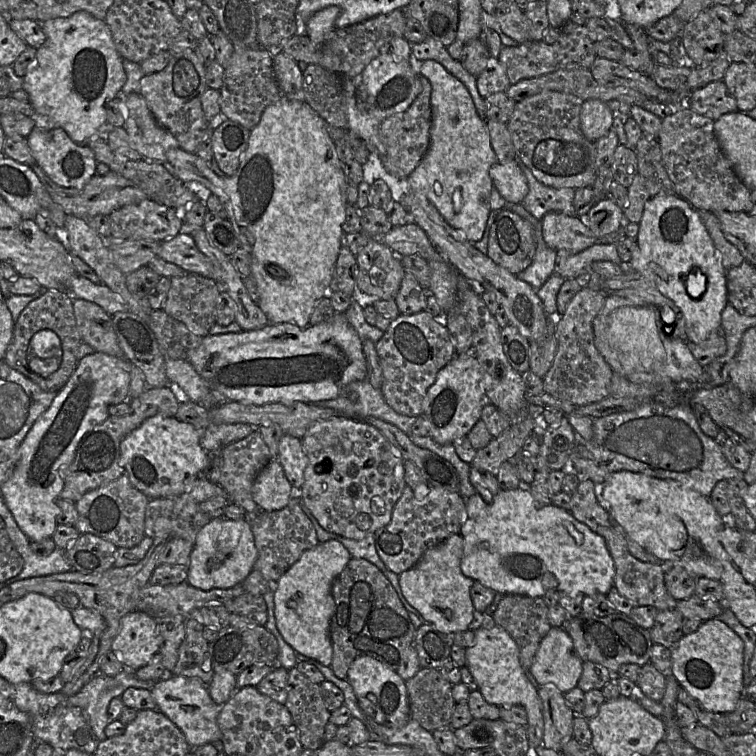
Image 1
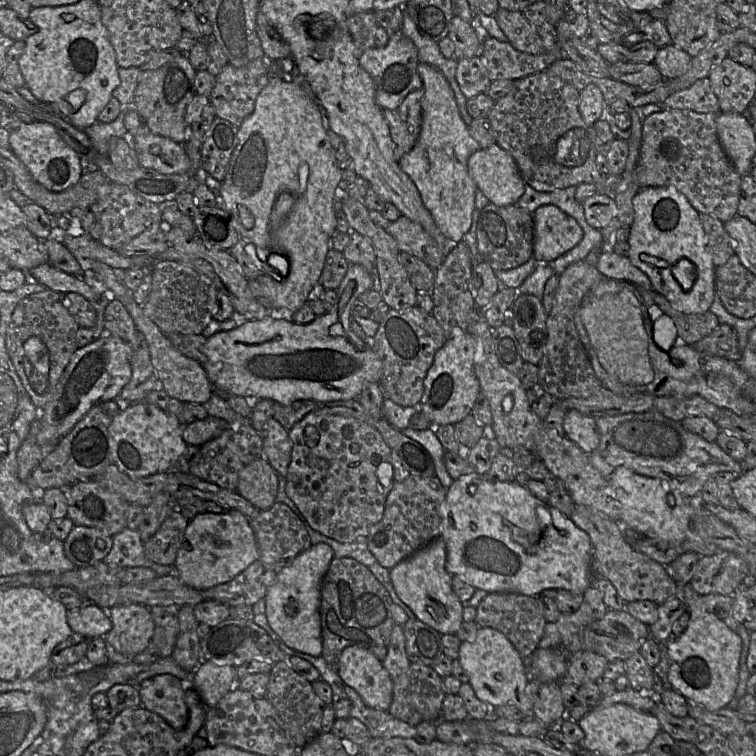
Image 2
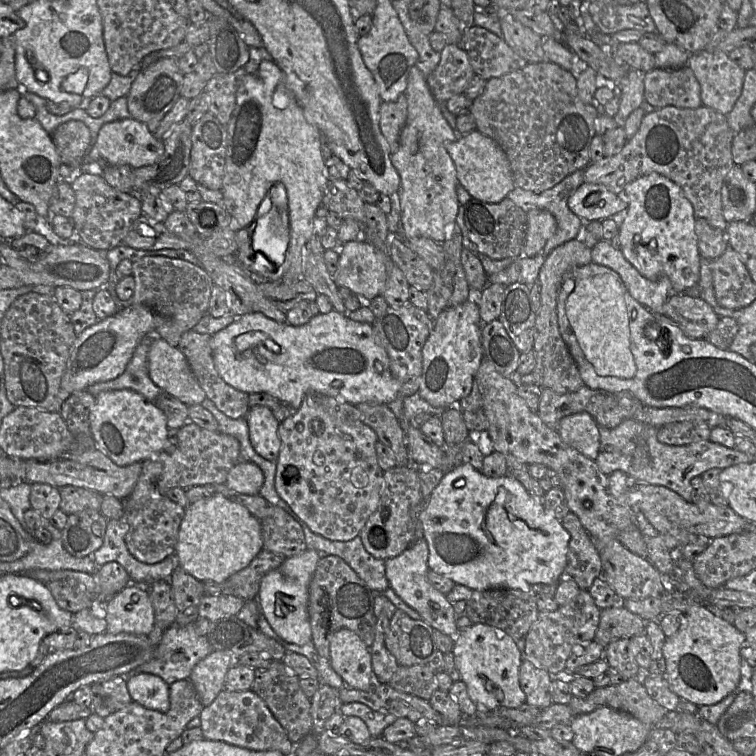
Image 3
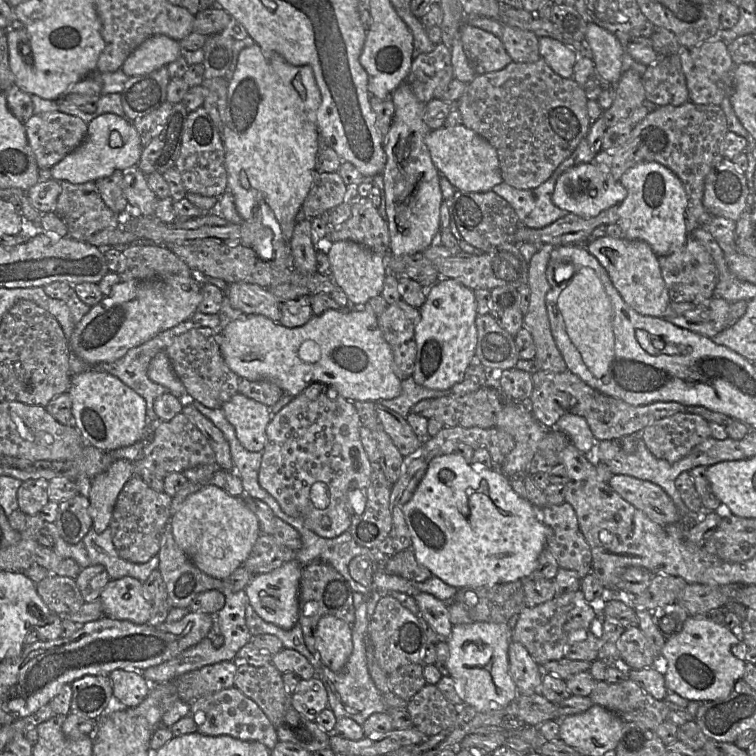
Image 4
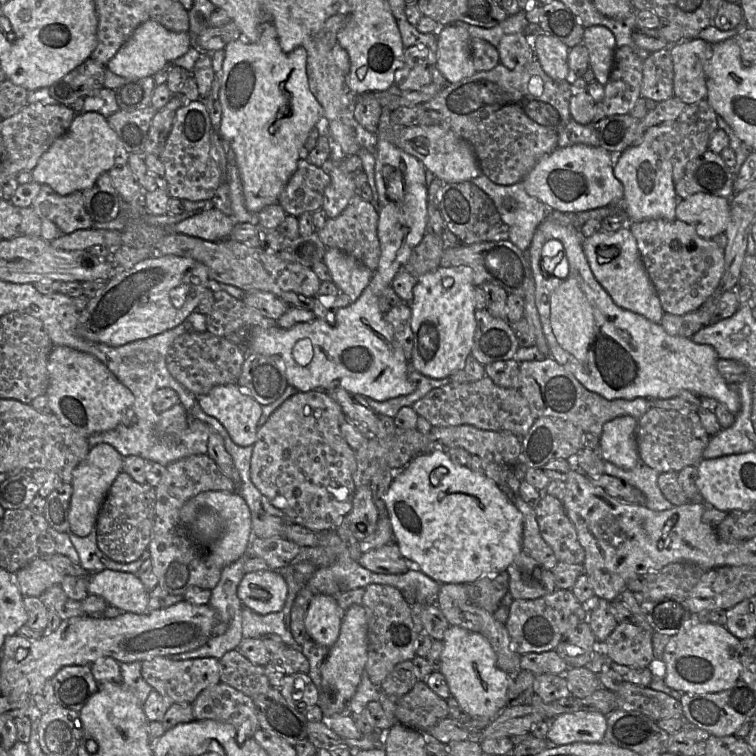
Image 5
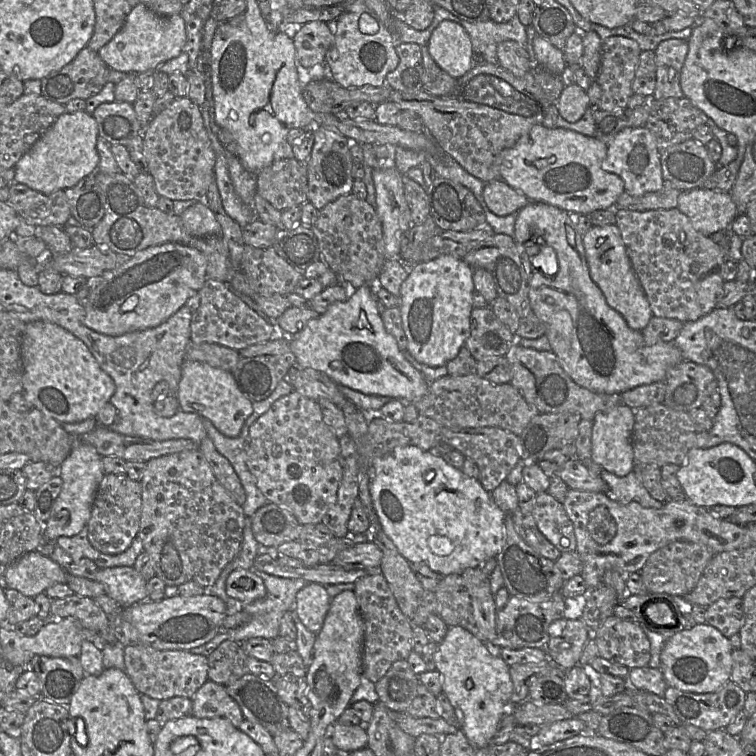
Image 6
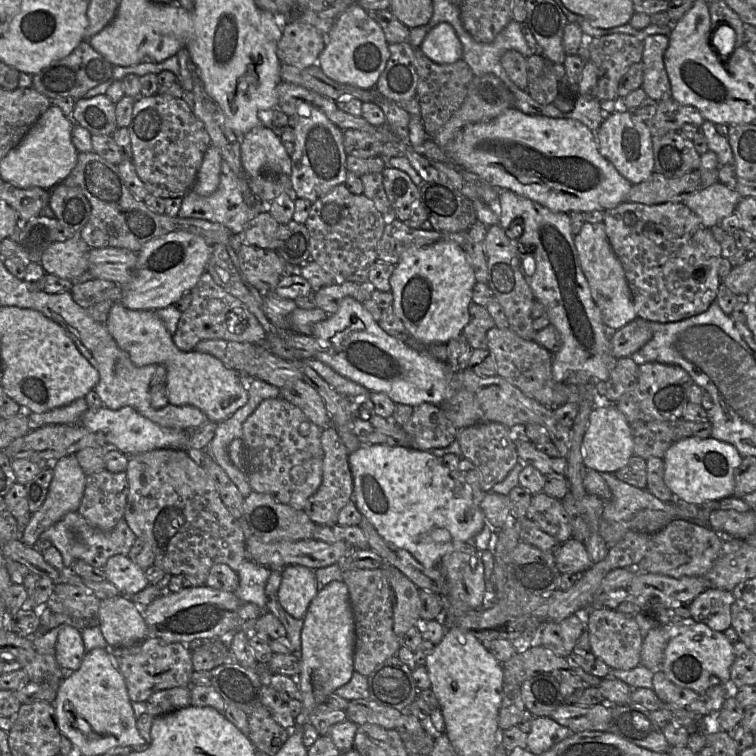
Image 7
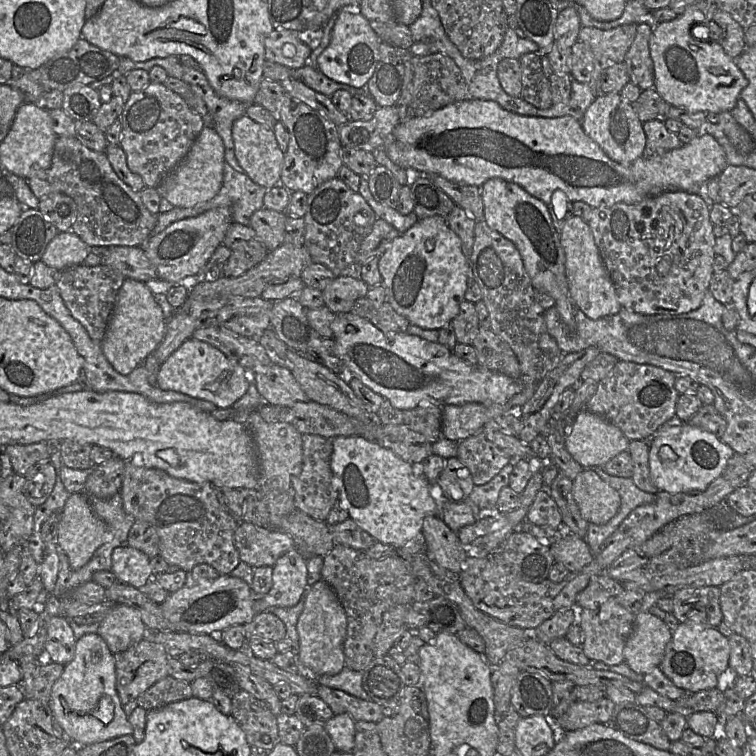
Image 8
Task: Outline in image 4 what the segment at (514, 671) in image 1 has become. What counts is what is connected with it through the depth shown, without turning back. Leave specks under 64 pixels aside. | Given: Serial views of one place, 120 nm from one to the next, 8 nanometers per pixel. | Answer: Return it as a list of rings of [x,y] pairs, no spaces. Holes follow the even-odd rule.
[[[473,621],[455,625],[447,638],[449,676],[458,686],[464,705],[478,711],[495,710],[515,701],[519,695],[509,671],[508,649],[513,641],[512,628],[508,623]]]

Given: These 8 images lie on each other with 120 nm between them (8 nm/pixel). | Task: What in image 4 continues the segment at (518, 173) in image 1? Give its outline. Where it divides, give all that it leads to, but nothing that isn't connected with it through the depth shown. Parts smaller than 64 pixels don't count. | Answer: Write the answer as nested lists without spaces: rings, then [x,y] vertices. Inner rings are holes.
[[[460,124],[433,129],[426,135],[425,143],[440,174],[446,177],[457,190],[488,192],[503,182],[495,148],[466,126]]]

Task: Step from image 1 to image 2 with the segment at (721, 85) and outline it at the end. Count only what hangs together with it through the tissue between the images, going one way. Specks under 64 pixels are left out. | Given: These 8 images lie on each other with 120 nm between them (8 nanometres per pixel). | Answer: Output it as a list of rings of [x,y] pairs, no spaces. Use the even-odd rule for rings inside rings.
[[[708,77],[670,95],[662,106],[665,109],[688,109],[697,113],[720,113],[719,100]]]

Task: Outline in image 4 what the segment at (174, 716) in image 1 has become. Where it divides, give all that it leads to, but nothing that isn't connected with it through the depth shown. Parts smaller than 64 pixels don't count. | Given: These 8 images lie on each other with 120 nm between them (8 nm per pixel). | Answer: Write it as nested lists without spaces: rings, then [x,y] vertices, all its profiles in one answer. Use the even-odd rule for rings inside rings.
[[[114,670],[109,678],[113,695],[122,707],[135,708],[148,696],[151,685],[140,671]]]

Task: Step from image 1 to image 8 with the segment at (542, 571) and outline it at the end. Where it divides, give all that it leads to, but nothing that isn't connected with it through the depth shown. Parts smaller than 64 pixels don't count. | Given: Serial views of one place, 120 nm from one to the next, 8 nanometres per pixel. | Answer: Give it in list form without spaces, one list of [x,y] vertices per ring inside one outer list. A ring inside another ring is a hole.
[[[337,436],[331,439],[332,455],[330,468],[333,474],[333,487],[338,492],[338,501],[359,527],[369,533],[376,541],[394,547],[403,547],[416,540],[422,533],[423,520],[427,516],[439,515],[433,486],[421,474],[418,466],[413,465],[392,450],[360,436]]]

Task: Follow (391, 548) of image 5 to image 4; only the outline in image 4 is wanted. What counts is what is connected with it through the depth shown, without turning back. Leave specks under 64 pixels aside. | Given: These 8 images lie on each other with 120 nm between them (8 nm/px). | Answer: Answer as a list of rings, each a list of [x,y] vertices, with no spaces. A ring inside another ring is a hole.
[[[411,548],[388,556],[380,565],[377,565],[378,567],[389,574],[395,574],[416,582],[423,582],[433,576],[429,569],[416,560]]]

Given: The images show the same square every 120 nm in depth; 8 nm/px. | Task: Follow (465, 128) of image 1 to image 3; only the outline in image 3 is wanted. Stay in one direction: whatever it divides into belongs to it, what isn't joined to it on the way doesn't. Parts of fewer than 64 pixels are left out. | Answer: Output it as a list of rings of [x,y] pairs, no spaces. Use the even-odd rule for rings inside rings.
[[[416,66],[410,69],[404,93],[408,105],[407,120],[400,134],[399,148],[391,155],[391,162],[401,180],[397,192],[400,200],[400,235],[396,233],[393,236],[403,239],[427,237],[444,243],[460,209],[456,168],[446,145],[461,135],[443,116],[426,78]]]

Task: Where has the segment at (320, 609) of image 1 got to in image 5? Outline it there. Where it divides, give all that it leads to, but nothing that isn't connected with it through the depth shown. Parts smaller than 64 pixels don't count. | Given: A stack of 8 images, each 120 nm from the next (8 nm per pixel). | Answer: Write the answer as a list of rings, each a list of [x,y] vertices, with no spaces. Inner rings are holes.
[[[278,571],[245,573],[238,587],[243,605],[261,615],[281,611],[287,594],[287,583]]]

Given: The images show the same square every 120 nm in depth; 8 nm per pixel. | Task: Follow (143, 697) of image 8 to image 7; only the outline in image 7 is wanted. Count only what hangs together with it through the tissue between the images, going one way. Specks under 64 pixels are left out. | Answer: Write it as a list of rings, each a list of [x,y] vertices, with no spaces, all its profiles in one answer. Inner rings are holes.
[[[191,687],[161,690],[147,699],[147,713],[152,717],[160,717],[190,706],[191,701]]]

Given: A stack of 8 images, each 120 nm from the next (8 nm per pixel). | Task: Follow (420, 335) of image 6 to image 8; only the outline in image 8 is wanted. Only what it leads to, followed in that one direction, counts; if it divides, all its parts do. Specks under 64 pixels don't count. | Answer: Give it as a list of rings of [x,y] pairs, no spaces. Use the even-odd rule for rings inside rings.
[[[445,218],[419,219],[379,257],[378,269],[381,285],[386,289],[386,300],[411,325],[440,330],[458,315],[467,290],[470,266],[462,252],[460,239],[448,227]]]

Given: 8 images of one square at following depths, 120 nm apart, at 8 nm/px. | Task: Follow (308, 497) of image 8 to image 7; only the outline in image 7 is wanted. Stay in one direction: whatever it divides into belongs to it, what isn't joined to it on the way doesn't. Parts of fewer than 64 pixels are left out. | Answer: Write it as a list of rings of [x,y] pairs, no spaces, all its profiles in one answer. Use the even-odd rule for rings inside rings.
[[[334,426],[322,430],[321,446],[324,452],[322,482],[316,493],[308,499],[304,512],[316,525],[338,525],[339,512],[353,498],[349,452]]]

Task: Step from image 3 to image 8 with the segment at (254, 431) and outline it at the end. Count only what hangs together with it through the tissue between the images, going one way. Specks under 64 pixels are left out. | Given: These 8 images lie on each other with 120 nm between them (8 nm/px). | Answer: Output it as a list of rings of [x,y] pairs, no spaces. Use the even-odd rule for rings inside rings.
[[[194,338],[183,342],[161,363],[157,378],[157,386],[160,389],[206,400],[218,409],[232,407],[246,393],[249,383],[249,374],[242,366],[230,360],[214,346]]]

